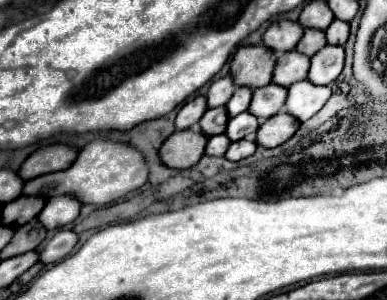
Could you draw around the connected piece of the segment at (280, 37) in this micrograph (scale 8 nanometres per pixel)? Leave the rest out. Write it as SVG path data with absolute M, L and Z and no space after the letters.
M281 19L267 27L263 35L263 43L273 51L291 51L299 43L303 35L303 27L297 21Z

